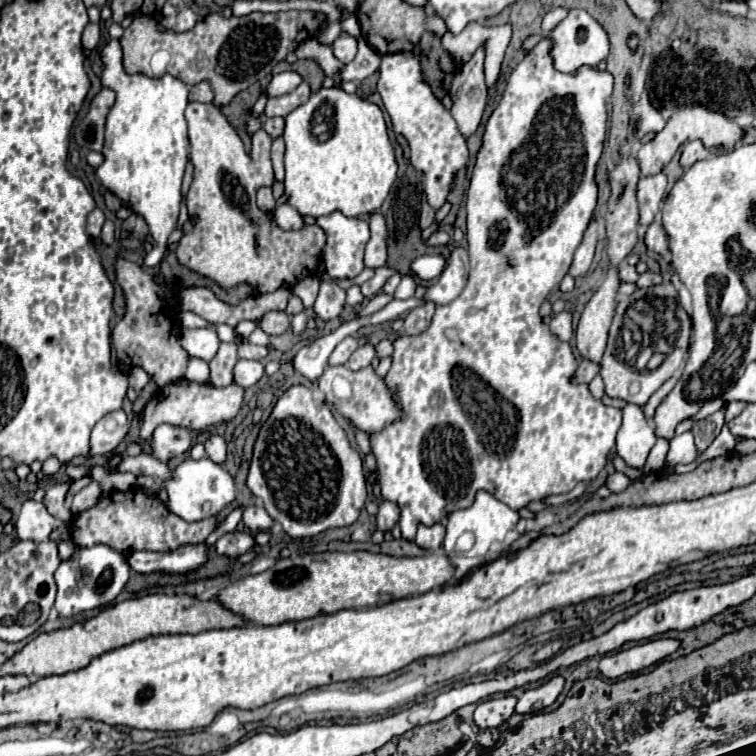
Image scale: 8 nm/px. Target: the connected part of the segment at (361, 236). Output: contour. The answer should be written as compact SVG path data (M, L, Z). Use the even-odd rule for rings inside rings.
M332 213L316 217L316 225L326 231L328 243L322 253L332 279L352 279L364 269L364 247L370 239L368 223L362 219Z

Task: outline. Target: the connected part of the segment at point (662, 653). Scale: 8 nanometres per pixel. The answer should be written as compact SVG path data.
M656 639L642 645L634 645L630 649L604 655L600 659L600 673L608 679L616 679L628 673L638 673L642 669L648 669L656 663L660 663L664 657L674 653L680 647L680 641L676 639Z

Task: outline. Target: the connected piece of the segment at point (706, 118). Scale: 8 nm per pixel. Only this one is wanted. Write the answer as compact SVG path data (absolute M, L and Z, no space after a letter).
M684 105L684 107L678 109L678 113L674 113L674 115L668 119L666 127L654 137L654 141L650 141L650 143L646 143L646 145L640 147L640 151L638 151L636 157L638 157L638 163L640 163L642 175L656 175L656 173L660 173L660 171L664 169L664 165L670 163L670 159L674 157L676 149L678 149L682 143L690 141L690 139L700 139L706 147L722 145L722 147L730 149L730 147L734 147L734 143L736 143L742 135L744 135L744 133L742 133L740 125L730 123L724 115L712 113L712 111L704 109L704 105Z

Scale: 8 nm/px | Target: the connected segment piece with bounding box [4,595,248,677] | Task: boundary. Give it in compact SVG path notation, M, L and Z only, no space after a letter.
M146 595L140 599L128 599L106 607L96 617L76 623L68 629L40 633L32 639L20 653L16 653L6 665L6 675L64 675L70 671L84 669L92 659L124 647L128 643L152 637L152 635L180 635L180 633L200 633L210 629L232 629L248 625L240 615L232 615L226 607L216 601L200 601L192 595Z

